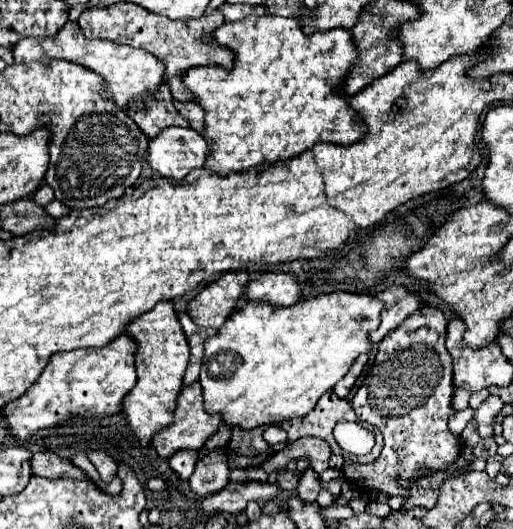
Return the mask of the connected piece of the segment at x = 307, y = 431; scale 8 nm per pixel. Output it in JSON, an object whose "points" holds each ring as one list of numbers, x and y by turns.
{"points":[[329,392,329,394,321,396,321,402,317,402,317,406,305,418,285,420,285,422,279,424,279,428,283,428,287,432,287,442,285,444,289,444,289,442,293,442,297,438,303,438,303,436,317,436,317,438,323,438,323,440,327,440,331,444,333,454,351,458,353,462,359,462,359,464,371,464,377,458,377,454,381,452,383,446,375,446,365,456,355,456,355,454,347,452,347,450,343,450,337,444,335,436,333,436,333,428,341,420,359,422,359,418,355,416,351,404,345,398,339,398,337,394]]}

